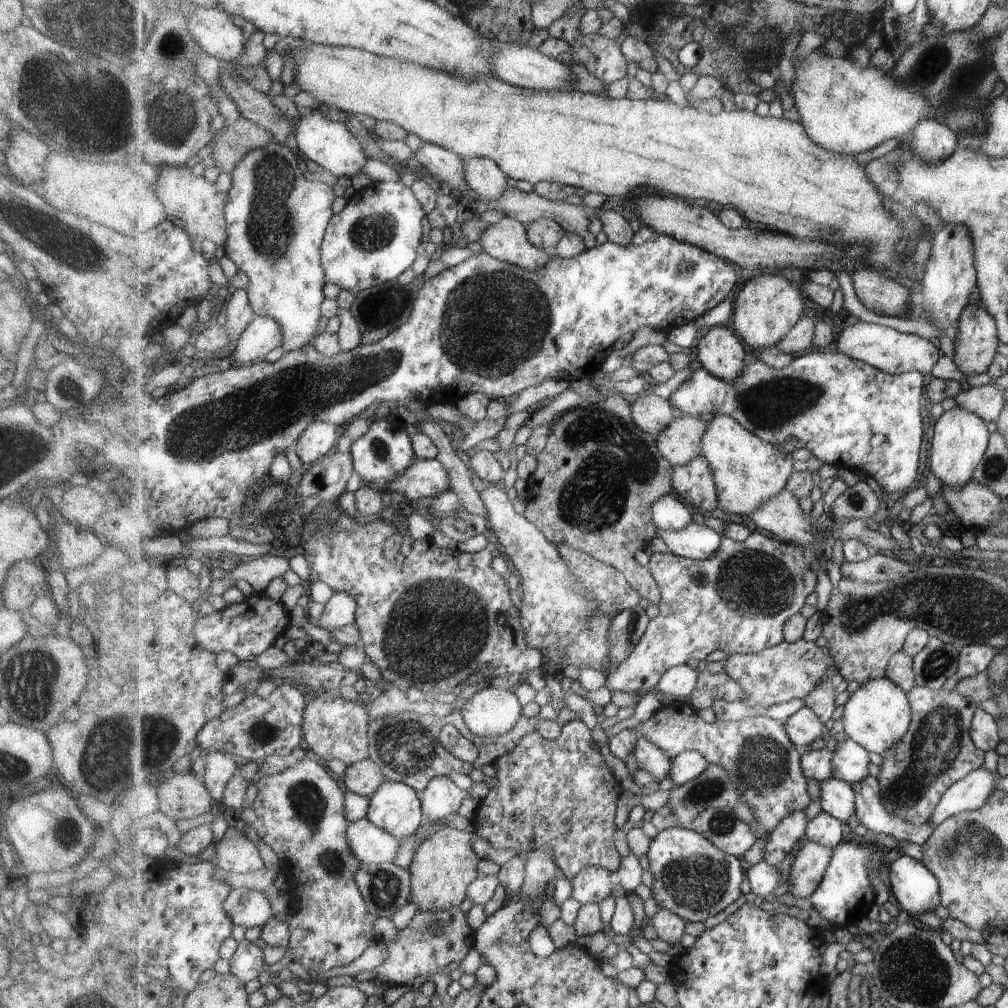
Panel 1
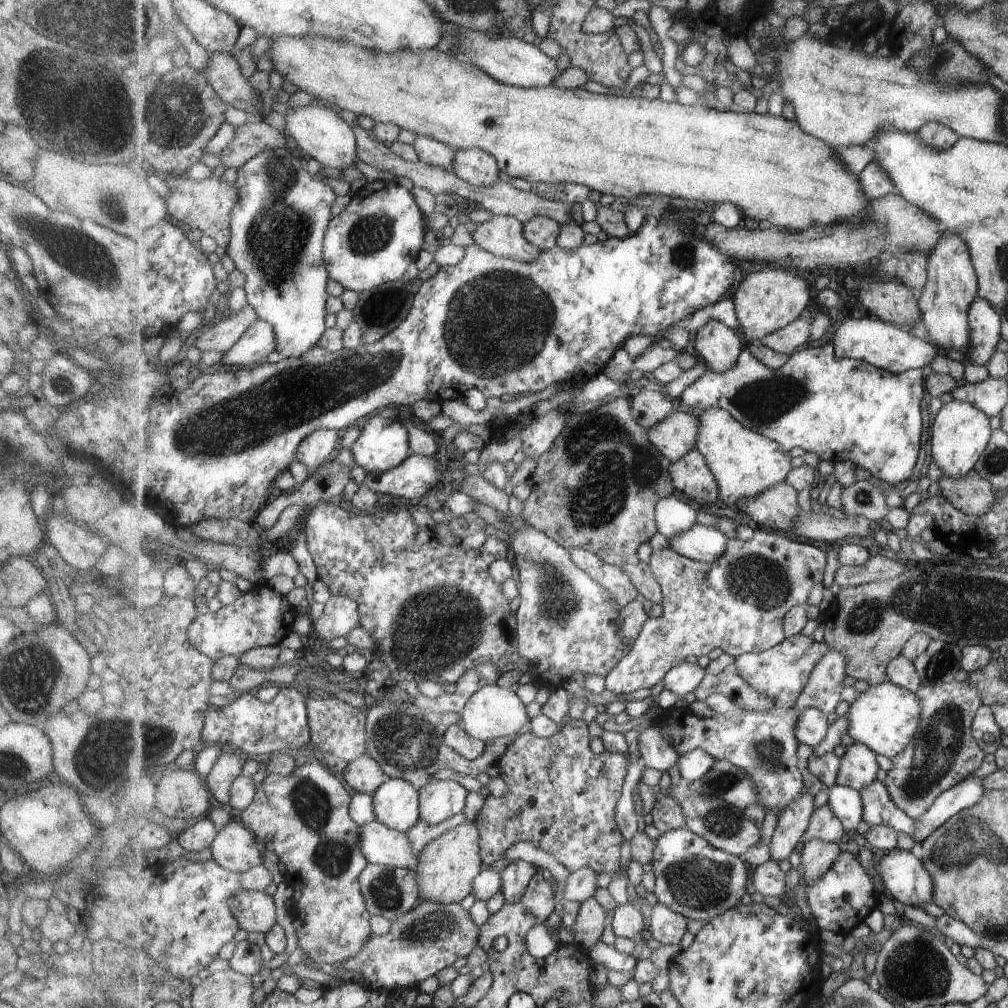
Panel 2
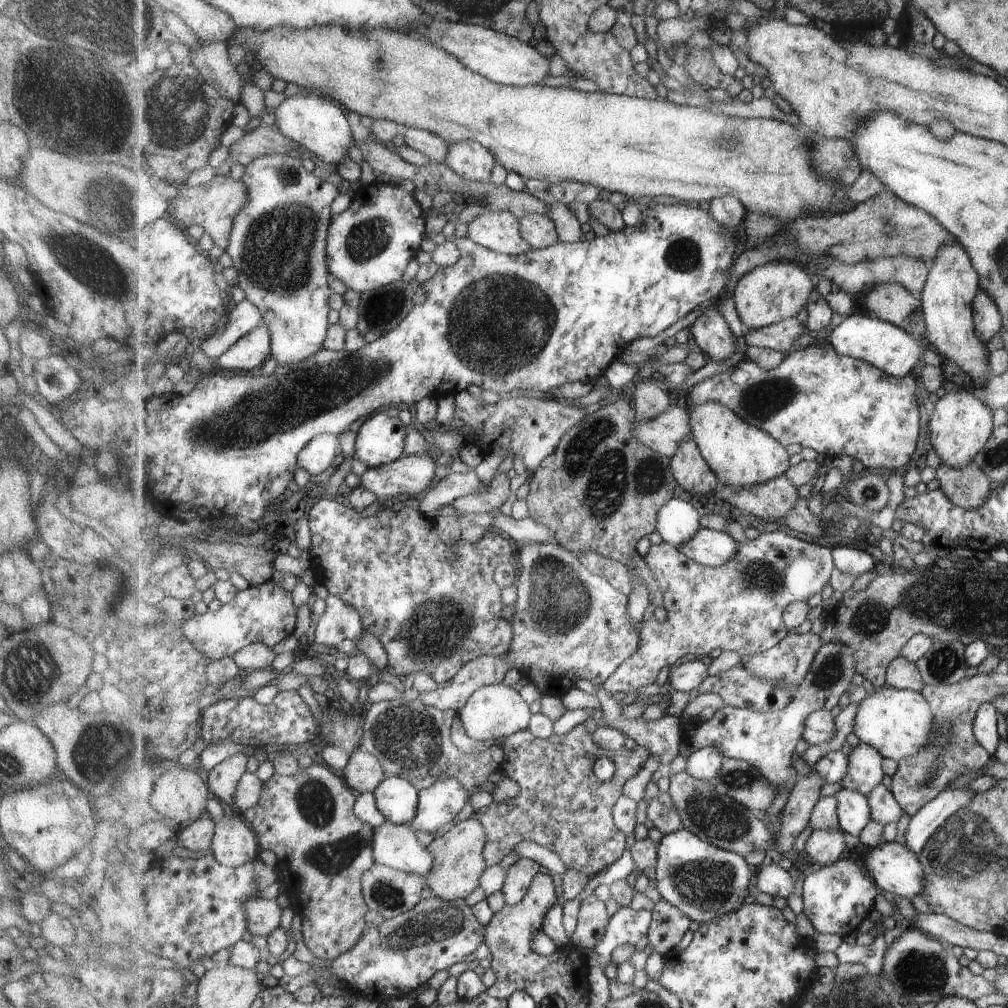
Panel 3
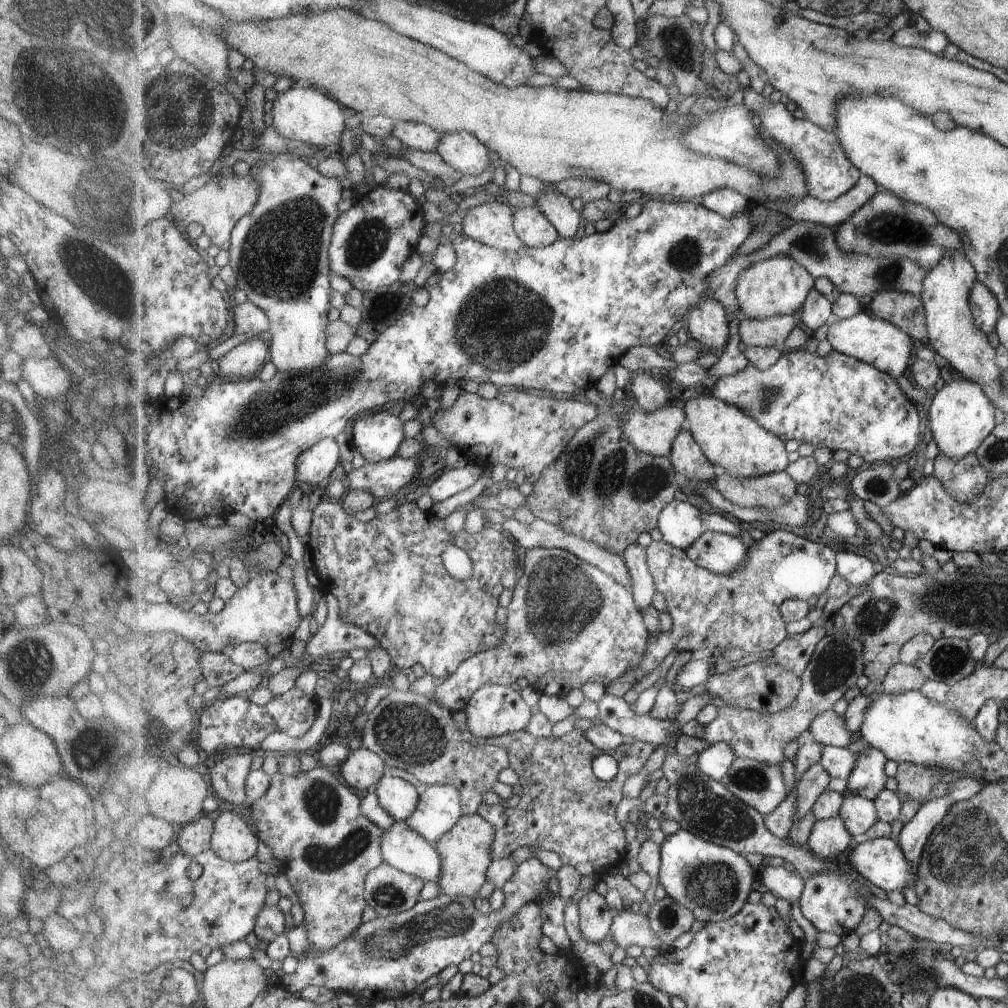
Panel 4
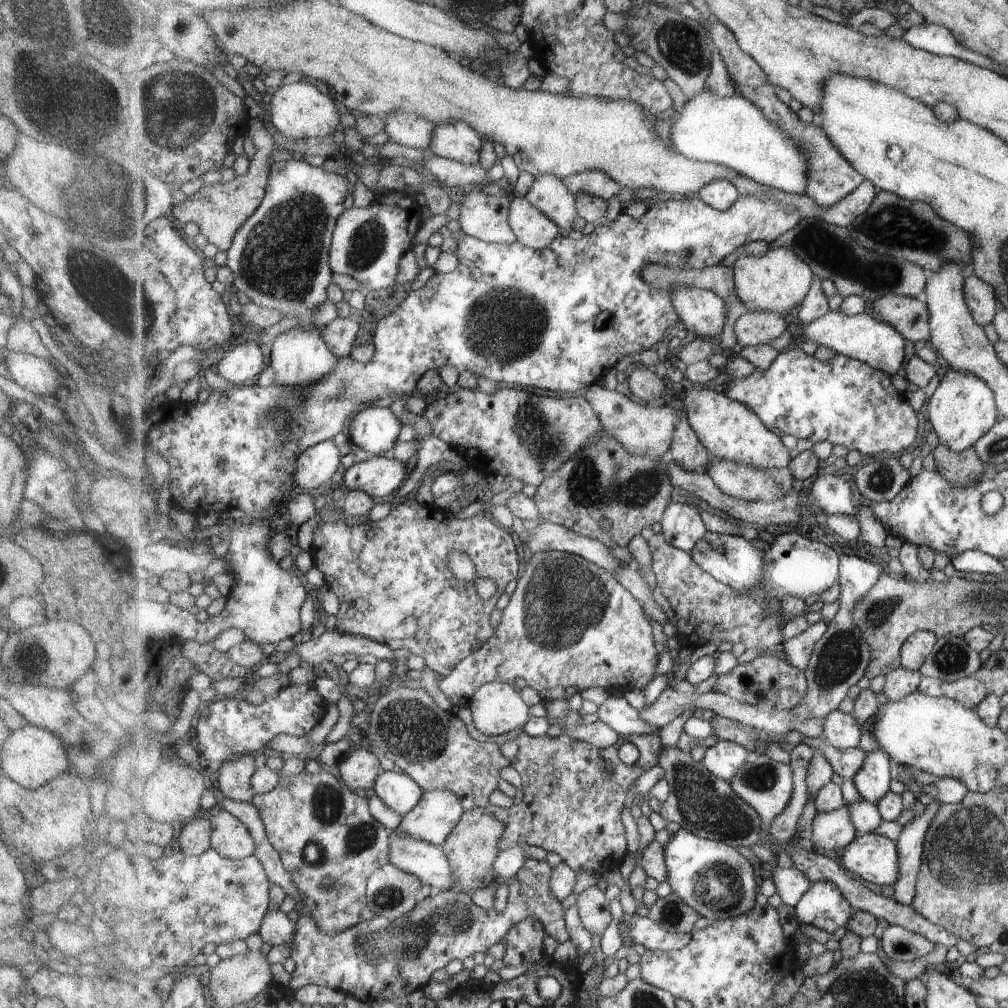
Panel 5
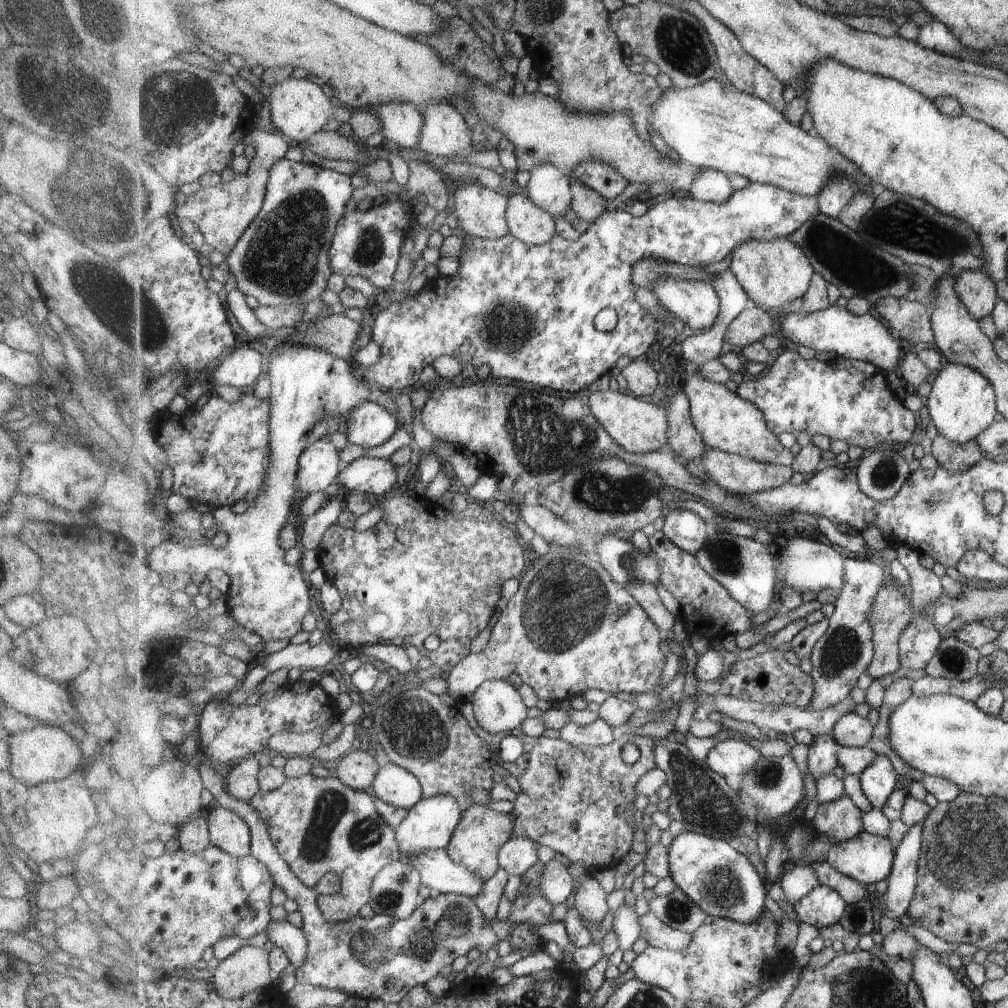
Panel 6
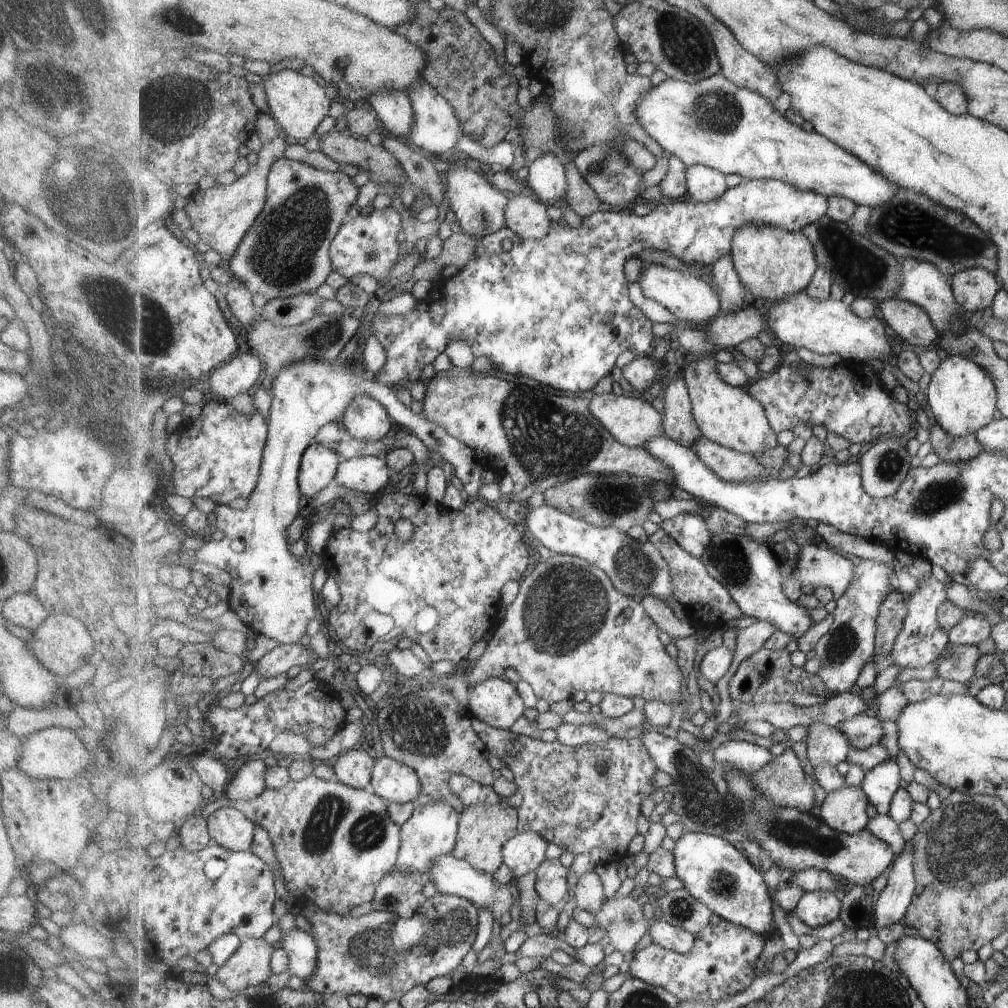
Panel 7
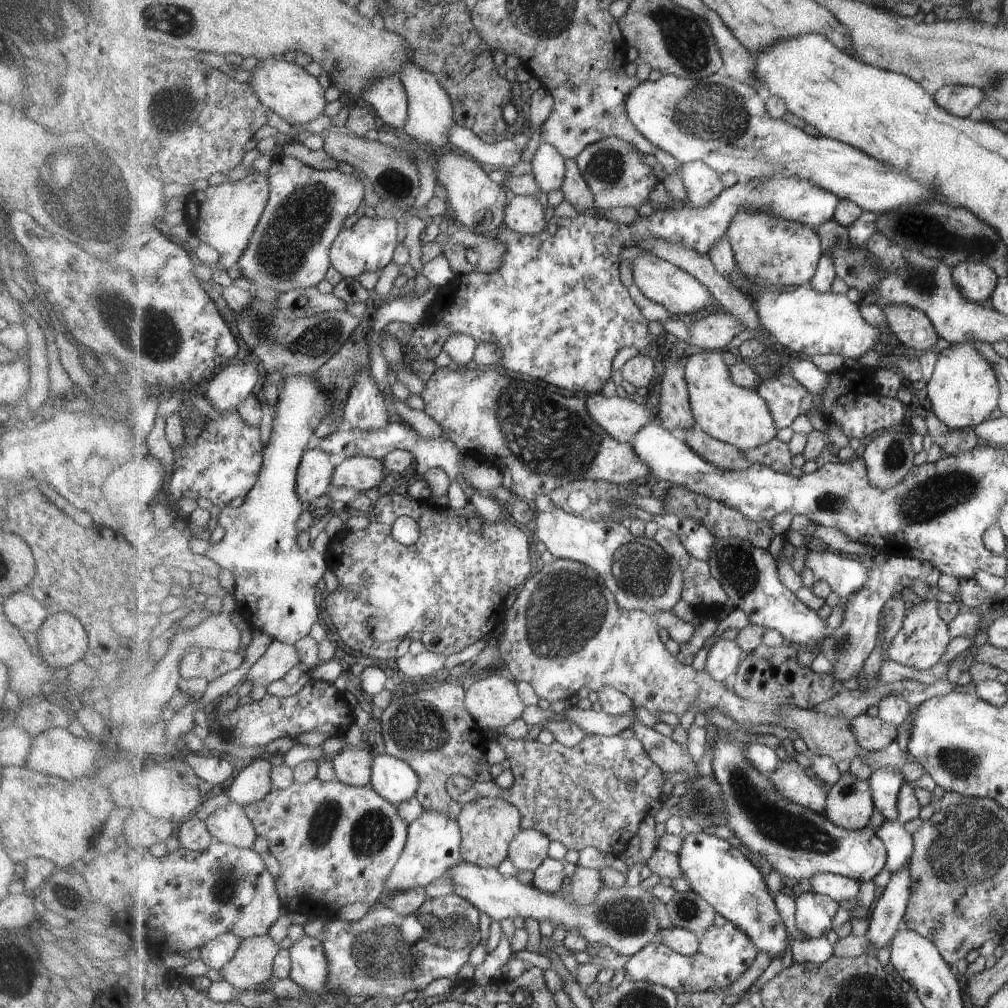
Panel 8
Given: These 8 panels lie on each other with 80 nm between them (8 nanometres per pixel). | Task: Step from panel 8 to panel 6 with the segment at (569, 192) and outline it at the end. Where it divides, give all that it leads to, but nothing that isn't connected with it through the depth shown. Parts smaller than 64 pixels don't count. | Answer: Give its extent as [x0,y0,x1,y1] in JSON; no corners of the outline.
[570,176,608,223]

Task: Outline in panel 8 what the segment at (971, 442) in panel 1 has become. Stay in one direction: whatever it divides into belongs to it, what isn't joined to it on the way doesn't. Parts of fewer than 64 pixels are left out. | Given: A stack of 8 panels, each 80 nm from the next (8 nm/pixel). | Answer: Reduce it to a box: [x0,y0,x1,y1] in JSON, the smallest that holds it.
[922,343,1001,428]

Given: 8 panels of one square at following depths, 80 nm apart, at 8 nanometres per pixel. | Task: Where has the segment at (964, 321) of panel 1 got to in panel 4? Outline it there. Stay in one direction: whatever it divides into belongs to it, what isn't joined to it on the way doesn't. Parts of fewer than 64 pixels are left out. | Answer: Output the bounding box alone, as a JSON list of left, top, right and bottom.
[970,282,1001,335]

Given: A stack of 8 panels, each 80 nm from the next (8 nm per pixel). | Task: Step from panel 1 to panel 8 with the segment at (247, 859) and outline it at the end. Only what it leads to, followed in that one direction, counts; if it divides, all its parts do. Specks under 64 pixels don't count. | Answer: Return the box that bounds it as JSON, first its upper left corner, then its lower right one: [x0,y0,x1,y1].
[204,801,257,849]

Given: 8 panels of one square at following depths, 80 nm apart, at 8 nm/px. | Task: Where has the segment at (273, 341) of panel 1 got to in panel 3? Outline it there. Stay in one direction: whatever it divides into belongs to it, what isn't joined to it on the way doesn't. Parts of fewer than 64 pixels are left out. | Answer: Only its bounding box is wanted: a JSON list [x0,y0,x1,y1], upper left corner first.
[215,325,271,372]

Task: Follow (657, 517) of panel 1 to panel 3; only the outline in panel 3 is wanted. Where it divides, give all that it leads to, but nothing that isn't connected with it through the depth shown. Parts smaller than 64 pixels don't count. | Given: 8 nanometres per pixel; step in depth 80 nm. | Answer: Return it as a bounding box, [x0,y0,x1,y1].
[658,498,701,548]

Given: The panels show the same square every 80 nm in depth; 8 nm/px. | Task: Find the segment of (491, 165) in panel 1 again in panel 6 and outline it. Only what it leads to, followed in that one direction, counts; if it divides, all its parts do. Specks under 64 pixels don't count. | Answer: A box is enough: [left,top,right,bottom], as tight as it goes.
[419,102,473,158]

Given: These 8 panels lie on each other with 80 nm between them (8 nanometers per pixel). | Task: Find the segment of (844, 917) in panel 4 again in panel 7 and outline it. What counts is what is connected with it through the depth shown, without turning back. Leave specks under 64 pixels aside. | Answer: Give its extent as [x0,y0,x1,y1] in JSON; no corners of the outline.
[794,890,843,928]

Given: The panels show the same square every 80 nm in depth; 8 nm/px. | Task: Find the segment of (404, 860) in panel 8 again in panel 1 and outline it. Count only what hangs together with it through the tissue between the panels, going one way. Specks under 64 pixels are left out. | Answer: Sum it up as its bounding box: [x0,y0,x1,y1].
[422,775,469,822]

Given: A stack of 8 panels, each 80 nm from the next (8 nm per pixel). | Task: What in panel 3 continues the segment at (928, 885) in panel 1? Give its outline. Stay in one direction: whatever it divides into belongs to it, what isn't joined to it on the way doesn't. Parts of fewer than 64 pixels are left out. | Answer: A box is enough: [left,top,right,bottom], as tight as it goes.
[861,842,926,899]

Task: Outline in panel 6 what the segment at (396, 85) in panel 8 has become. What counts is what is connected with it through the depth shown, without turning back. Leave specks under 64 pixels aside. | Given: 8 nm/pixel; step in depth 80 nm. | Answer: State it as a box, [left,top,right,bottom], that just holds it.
[374,102,425,151]

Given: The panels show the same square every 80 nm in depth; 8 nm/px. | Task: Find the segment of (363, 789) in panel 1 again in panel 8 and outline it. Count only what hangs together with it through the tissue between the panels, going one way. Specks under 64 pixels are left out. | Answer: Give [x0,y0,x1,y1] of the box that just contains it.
[332,748,375,787]

